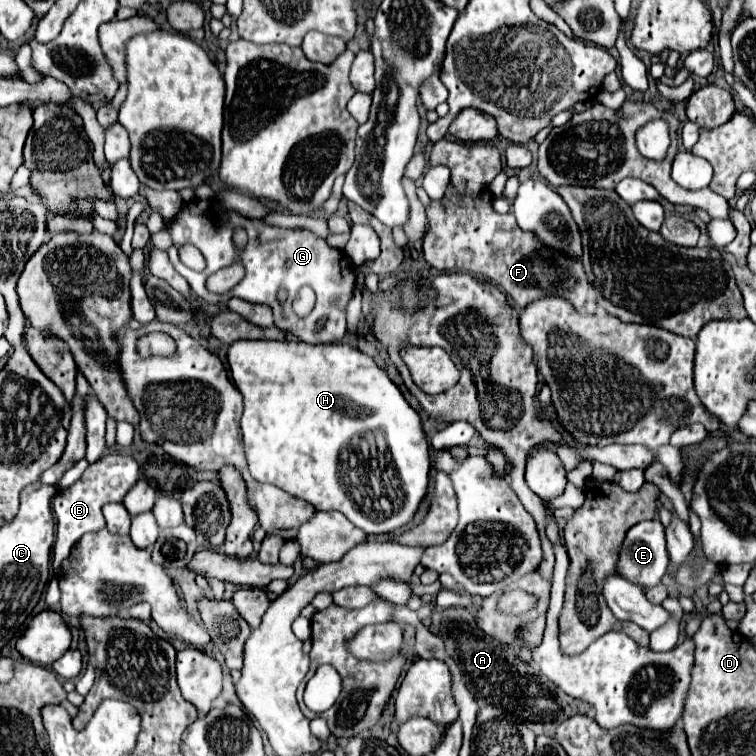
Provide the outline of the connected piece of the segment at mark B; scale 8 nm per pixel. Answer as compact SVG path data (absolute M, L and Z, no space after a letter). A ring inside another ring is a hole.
M108 453L100 461L92 463L84 475L68 489L60 489L54 495L54 515L56 515L56 543L54 543L54 561L52 567L58 569L60 563L68 557L72 545L90 531L104 529L106 521L102 517L102 507L106 503L120 503L124 495L138 481L138 463L124 453Z

